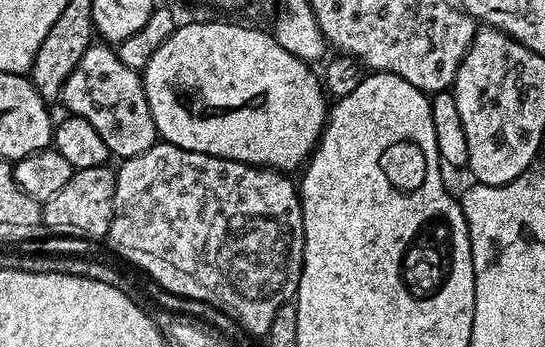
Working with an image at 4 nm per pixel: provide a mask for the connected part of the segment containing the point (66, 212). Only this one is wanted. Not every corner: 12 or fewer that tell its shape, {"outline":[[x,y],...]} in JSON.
{"outline":[[116,169],[76,171],[42,205],[59,236],[106,237]]}

